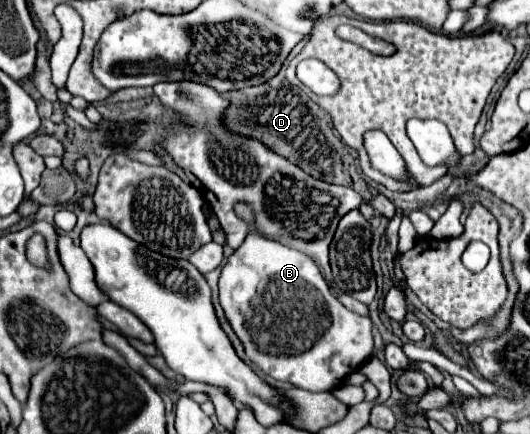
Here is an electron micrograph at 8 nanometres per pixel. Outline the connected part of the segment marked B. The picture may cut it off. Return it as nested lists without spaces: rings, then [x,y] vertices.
[[[249,233],[245,243],[227,259],[219,277],[219,303],[231,329],[243,343],[245,355],[265,375],[277,381],[307,391],[329,391],[339,387],[347,375],[357,371],[359,365],[371,357],[371,319],[349,311],[331,295],[313,259],[281,243],[273,243],[263,235]]]

